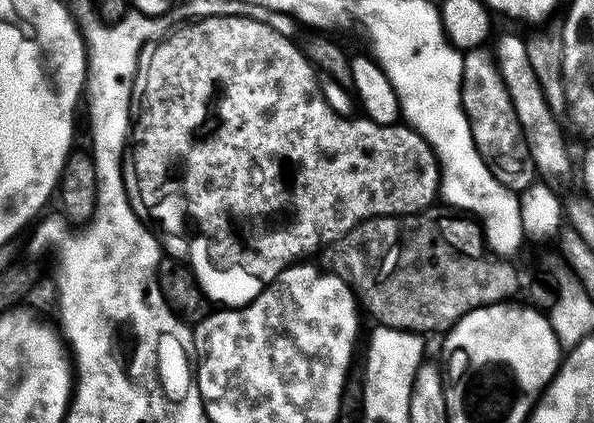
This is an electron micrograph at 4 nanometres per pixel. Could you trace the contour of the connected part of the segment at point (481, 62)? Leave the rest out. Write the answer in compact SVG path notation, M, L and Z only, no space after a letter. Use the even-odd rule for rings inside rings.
M487 48L470 51L463 60L463 107L473 132L473 140L487 162L487 167L505 187L522 192L537 181L535 163L527 151L522 126L519 123L514 102L510 98L502 72L495 57Z

